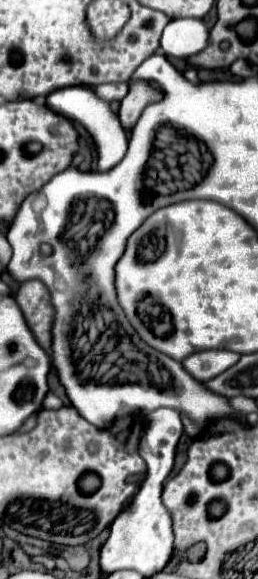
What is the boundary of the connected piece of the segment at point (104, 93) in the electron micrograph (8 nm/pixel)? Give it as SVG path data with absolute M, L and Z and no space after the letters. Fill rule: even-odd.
M107 83L95 87L93 91L97 91L97 97L101 97L105 103L113 103L113 101L121 101L127 95L129 87L127 83Z

